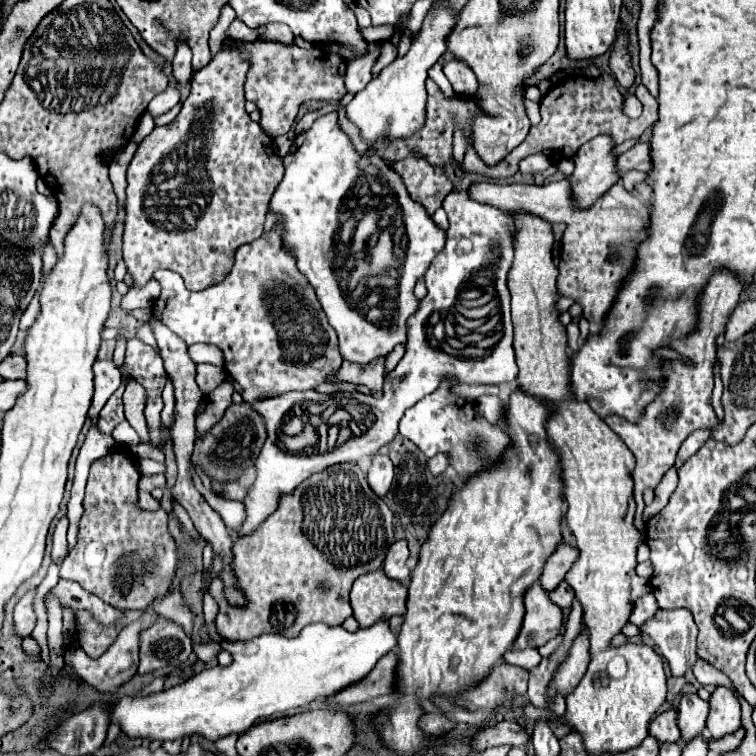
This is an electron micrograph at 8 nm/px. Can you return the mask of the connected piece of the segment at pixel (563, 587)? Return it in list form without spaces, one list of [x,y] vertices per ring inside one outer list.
[[[562,582],[562,584],[558,584],[558,586],[550,592],[550,600],[552,600],[558,608],[568,610],[570,604],[572,604],[572,600],[574,600],[574,592],[572,592],[572,588],[570,588],[566,582]]]

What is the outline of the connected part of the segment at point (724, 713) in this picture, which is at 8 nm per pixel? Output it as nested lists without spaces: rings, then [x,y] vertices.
[[[718,686],[710,696],[710,712],[706,728],[712,738],[722,738],[740,728],[740,700],[732,688]]]

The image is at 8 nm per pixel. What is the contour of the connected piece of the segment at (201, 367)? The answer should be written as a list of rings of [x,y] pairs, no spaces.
[[[198,364],[196,366],[196,382],[198,382],[202,394],[212,392],[212,388],[216,388],[224,380],[226,380],[224,368],[212,366],[212,364]]]

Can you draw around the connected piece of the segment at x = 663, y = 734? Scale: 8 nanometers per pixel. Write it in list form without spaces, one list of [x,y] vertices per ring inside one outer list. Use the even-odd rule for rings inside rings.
[[[676,708],[656,716],[650,724],[650,736],[658,740],[658,744],[664,742],[678,742],[680,740],[680,730],[676,728]]]

